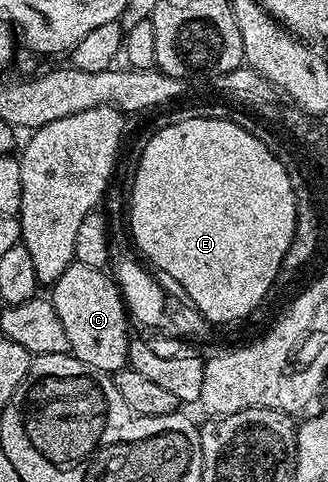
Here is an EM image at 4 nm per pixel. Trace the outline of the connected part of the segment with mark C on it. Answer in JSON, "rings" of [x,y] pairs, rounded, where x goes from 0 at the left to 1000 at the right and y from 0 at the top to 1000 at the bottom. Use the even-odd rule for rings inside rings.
{"rings":[[[220,546],[155,593],[155,622],[204,691],[210,732],[280,766],[335,778],[384,763],[393,745],[396,668],[360,589],[329,564]]]}

